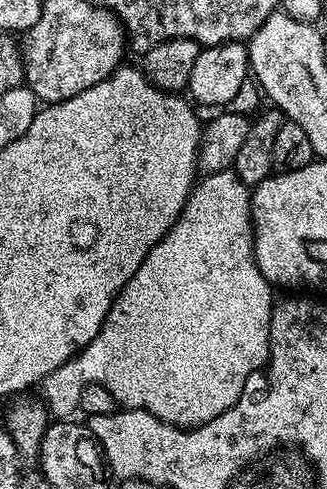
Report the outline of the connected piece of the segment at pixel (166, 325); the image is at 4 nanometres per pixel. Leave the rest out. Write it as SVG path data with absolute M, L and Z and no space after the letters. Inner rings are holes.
M224 169L218 173L206 173L194 184L189 193L189 201L183 207L177 222L167 231L167 235L154 249L149 252L147 259L131 275L131 279L118 293L113 301L111 311L105 316L103 327L87 347L78 352L63 367L51 371L39 386L40 400L44 401L45 408L57 419L69 419L78 412L80 403L80 391L85 384L99 383L114 397L118 406L127 409L146 409L151 415L155 415L161 421L169 425L177 425L180 429L191 429L195 425L202 425L227 411L239 399L247 379L252 373L258 372L269 359L269 328L271 327L271 315L275 304L274 286L259 271L257 260L253 254L253 223L251 220L251 189L239 179L239 175L232 169Z

